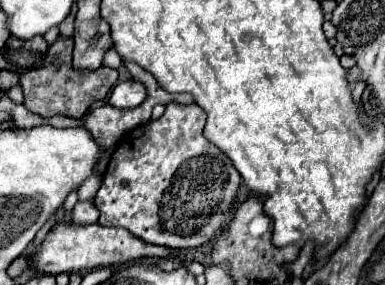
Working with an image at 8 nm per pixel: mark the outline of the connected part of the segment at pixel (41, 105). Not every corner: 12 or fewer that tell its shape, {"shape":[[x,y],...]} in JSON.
{"shape":[[57,36],[41,68],[21,74],[25,108],[81,118],[117,70],[77,72],[73,38]]}

